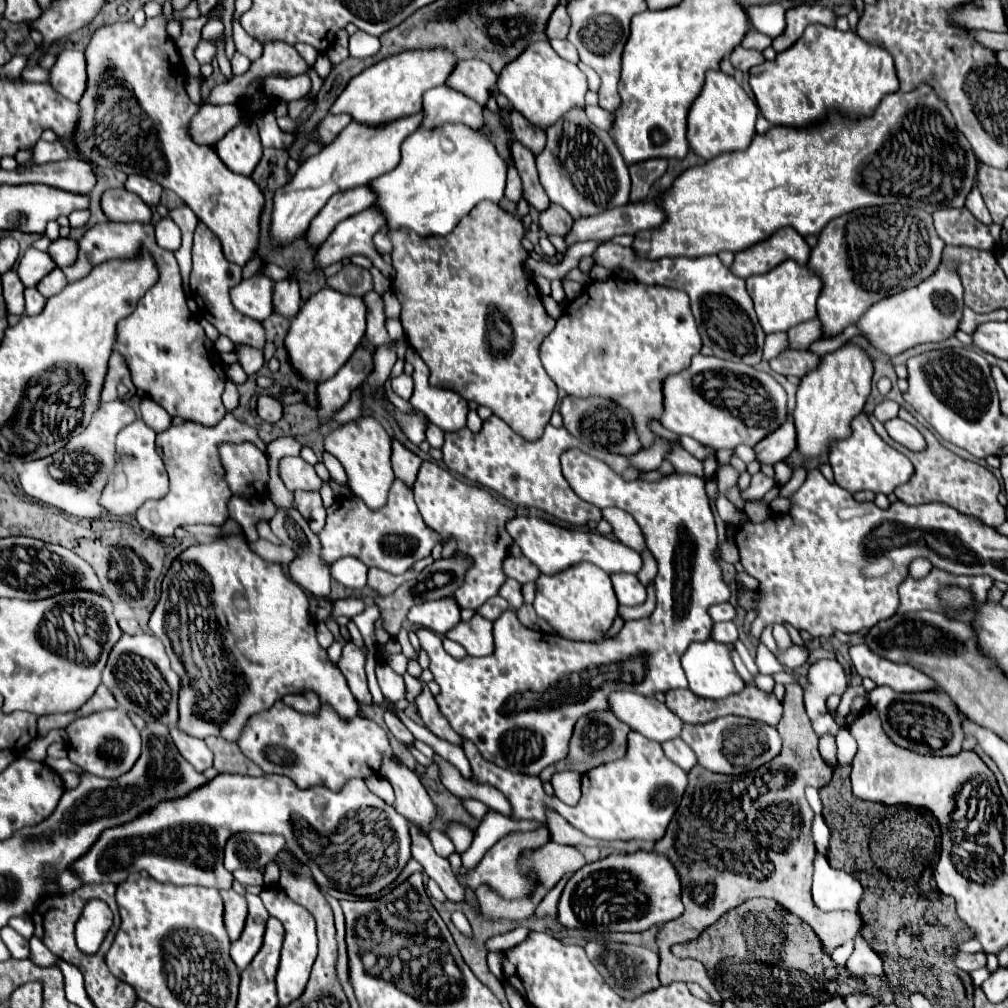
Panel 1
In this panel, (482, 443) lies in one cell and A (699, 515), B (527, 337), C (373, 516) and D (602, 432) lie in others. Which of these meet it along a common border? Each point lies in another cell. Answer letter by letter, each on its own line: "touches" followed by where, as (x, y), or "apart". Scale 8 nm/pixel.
A: touches (570, 484)
B: touches (517, 432)
C: apart
D: touches (572, 436)

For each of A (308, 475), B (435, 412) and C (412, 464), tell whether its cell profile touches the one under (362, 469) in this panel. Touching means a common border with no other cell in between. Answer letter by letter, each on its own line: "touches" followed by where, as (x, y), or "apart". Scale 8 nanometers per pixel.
A: apart
B: apart
C: touches (390, 459)

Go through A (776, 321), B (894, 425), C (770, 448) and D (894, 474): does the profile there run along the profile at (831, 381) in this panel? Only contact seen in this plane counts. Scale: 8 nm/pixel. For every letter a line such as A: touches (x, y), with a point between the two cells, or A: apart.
A: apart
B: apart
C: touches (795, 430)
D: touches (845, 437)

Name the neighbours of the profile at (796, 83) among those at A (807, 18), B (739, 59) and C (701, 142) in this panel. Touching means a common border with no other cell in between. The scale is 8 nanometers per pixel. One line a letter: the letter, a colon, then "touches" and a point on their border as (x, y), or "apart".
A: touches (803, 33)
B: touches (757, 64)
C: touches (756, 106)

